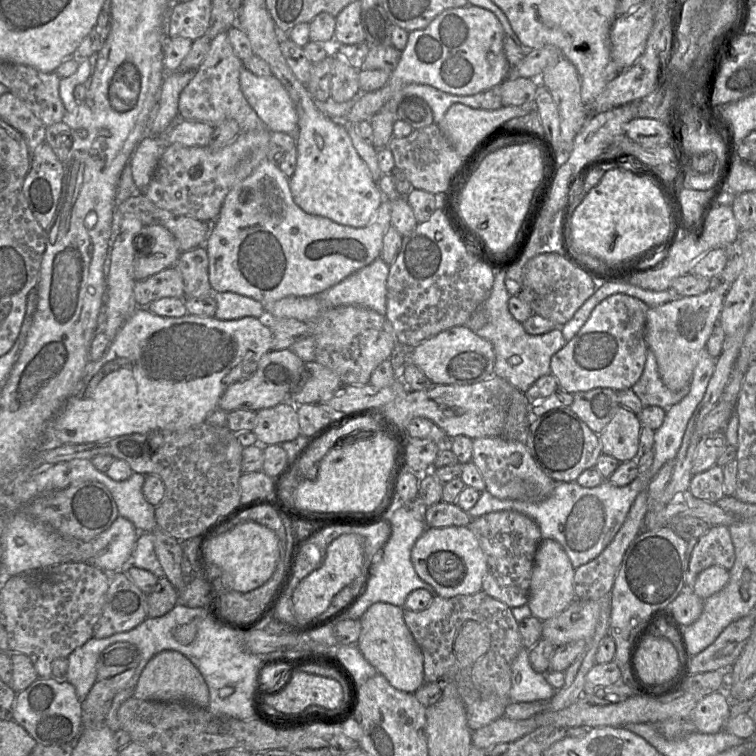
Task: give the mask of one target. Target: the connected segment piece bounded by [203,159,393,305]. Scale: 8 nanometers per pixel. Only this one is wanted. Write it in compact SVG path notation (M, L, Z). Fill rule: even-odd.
M265 159L253 173L226 195L204 243L208 253L209 282L214 292L234 292L264 305L289 296L312 296L338 284L355 271L381 257L383 238L391 225L393 200L385 198L373 220L365 227L340 225L331 219L308 214L294 201L290 180L279 165Z

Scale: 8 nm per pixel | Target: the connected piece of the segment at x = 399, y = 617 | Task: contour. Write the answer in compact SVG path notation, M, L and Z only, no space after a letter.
M377 602L359 618L361 631L356 646L365 659L396 689L414 693L424 682L423 654L403 618L403 607Z

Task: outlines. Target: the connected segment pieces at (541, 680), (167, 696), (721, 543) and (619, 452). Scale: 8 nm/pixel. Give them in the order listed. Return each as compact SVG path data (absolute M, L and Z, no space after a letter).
M529 649L519 651L511 666L511 702L549 701L556 690L547 682L545 674L532 668Z
M164 650L149 660L136 685L134 696L147 701L180 702L207 709L209 689L198 668L183 654Z
M711 526L707 533L697 539L685 576L686 587L692 587L696 577L711 566L731 569L735 562L735 551L729 527Z
M618 406L613 418L598 434L602 454L612 456L620 463L636 460L640 454L639 437L642 427L637 414Z

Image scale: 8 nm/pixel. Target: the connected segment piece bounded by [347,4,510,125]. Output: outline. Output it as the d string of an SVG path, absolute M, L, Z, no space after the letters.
M468 4L443 11L425 29L409 32L406 47L388 83L379 90L359 94L347 119L354 125L370 121L408 84L429 85L456 96L476 95L499 86L510 69L503 49L504 36L501 23L487 9Z

